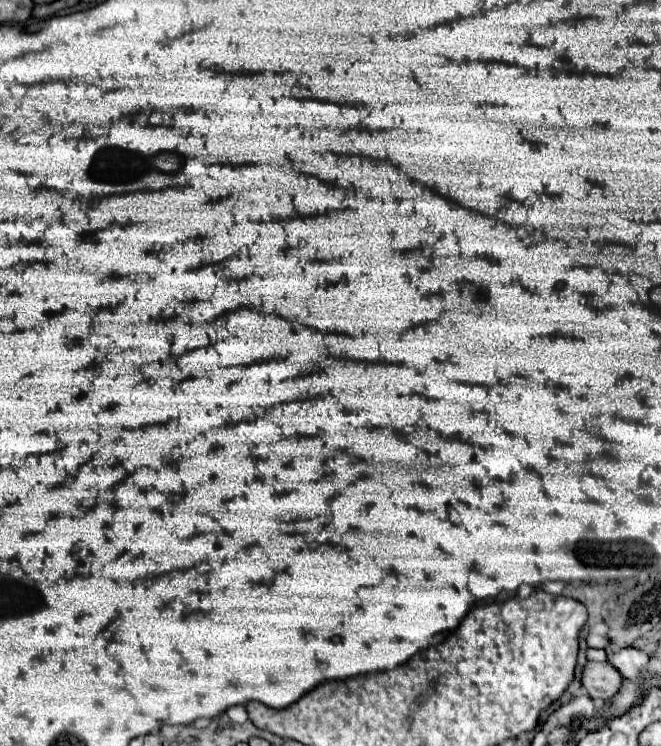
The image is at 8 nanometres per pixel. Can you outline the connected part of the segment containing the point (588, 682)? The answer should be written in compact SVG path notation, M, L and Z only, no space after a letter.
M585 663L581 673L581 685L597 703L611 699L617 693L621 679L621 673L607 663Z

